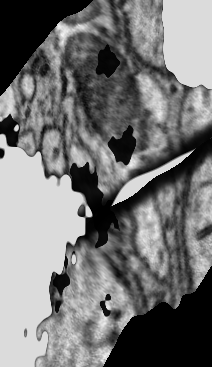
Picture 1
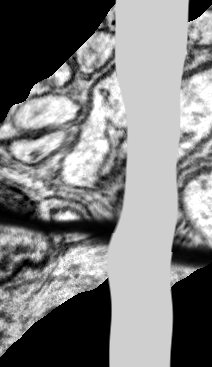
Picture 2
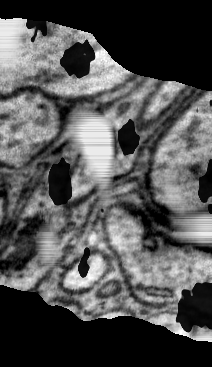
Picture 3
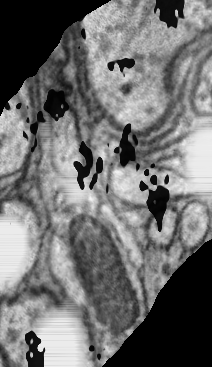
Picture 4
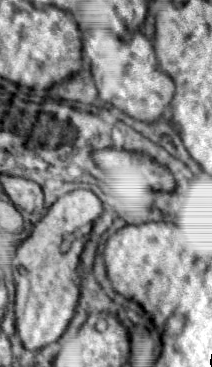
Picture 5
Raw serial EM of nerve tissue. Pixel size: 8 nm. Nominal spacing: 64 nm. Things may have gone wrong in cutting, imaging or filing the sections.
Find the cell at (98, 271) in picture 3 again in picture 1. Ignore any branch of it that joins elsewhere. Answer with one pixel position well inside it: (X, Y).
(53, 157)

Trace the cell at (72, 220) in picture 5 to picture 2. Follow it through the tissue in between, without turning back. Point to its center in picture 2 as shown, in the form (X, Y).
(185, 113)

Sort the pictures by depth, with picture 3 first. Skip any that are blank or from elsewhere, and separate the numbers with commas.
3, 5, 2, 4, 1

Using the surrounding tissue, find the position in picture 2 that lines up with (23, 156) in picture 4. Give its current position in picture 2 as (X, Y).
(75, 247)

